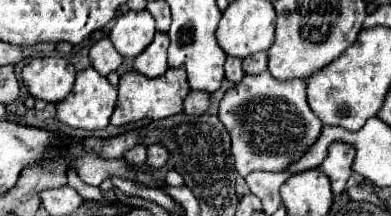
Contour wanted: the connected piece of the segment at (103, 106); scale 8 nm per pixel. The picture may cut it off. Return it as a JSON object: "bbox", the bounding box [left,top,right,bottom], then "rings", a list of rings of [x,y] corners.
{"bbox":[56,68,116,130],"rings":[[[94,68],[76,74],[72,92],[56,104],[56,118],[62,124],[82,130],[100,130],[110,124],[116,106],[116,88]]]}

